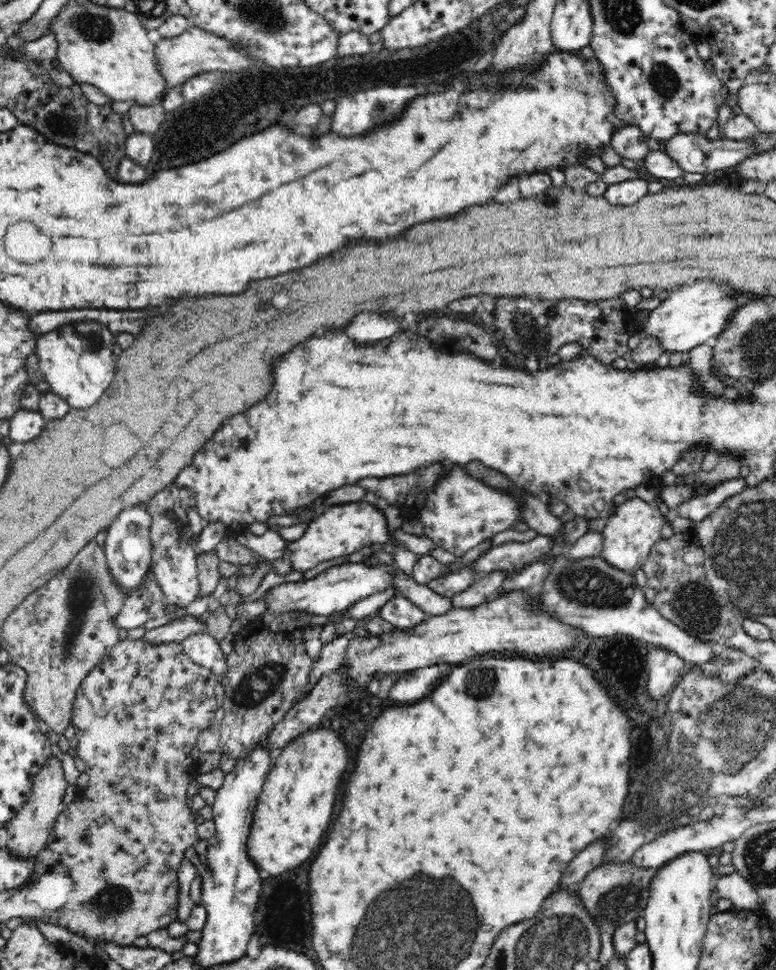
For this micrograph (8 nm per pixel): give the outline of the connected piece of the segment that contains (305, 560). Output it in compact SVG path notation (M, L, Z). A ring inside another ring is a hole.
M368 501L354 502L344 505L332 505L328 508L324 508L322 513L315 519L308 523L306 530L300 538L292 541L288 541L285 544L285 549L281 554L281 558L286 560L291 566L291 570L296 572L306 572L306 570L312 570L314 566L318 566L321 562L326 560L332 560L332 558L338 558L338 556L350 556L350 554L356 554L356 552L362 550L364 546L370 546L370 544L384 544L389 541L388 529L386 529L386 519L382 514L382 511L378 508L374 508Z

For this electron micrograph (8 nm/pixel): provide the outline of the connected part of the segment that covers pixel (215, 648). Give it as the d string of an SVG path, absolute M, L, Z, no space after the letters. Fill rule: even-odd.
M209 633L192 634L180 643L192 662L211 670L215 675L226 674L227 655L222 651L218 640Z

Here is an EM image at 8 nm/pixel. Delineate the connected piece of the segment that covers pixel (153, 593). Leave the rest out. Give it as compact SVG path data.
M150 564L139 585L127 592L125 606L117 615L116 623L120 628L138 628L148 620L162 616L166 604L162 587Z

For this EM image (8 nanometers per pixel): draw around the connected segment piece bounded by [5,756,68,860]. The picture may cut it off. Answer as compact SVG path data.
M52 756L34 778L32 786L34 792L30 796L30 801L24 804L14 818L6 824L9 838L5 848L8 855L12 855L14 859L36 860L40 852L44 851L58 814L63 810L61 798L64 796L67 786L68 783L64 781L60 758Z

